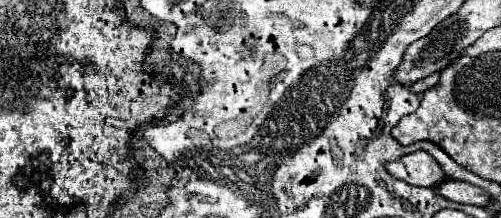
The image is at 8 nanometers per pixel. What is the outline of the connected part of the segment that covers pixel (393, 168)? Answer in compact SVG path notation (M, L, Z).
M425 150L405 154L393 162L385 162L385 168L391 176L413 186L431 188L445 180L441 166Z

